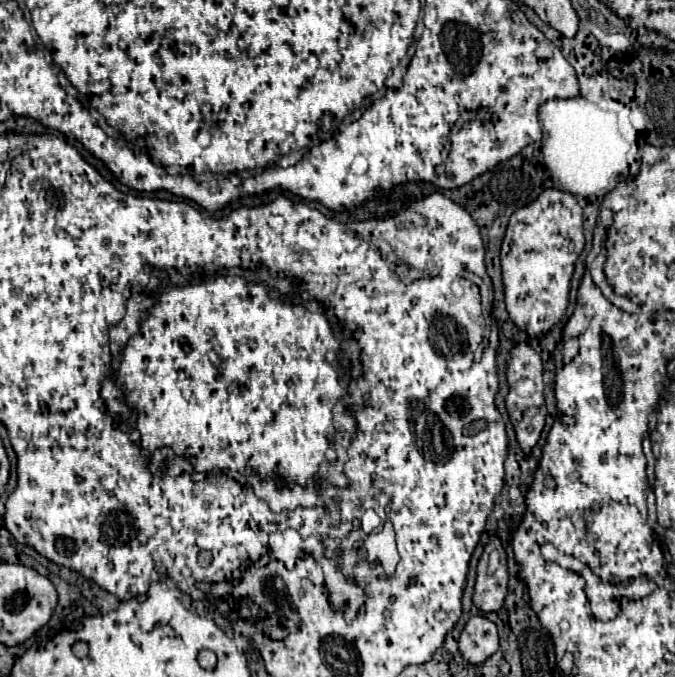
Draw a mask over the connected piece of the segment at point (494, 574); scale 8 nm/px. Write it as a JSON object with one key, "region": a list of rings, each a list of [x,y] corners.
{"region":[[[490,536],[478,562],[478,578],[474,586],[474,604],[482,612],[498,612],[508,592],[508,556],[502,540]]]}

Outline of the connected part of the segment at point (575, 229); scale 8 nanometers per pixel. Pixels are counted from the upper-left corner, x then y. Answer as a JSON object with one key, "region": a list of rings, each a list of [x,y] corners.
{"region":[[[548,188],[530,206],[524,206],[512,214],[500,252],[506,308],[510,320],[530,338],[544,338],[566,314],[568,298],[570,298],[570,280],[574,274],[574,264],[584,250],[584,242],[586,240],[582,232],[582,206],[568,192]]]}

